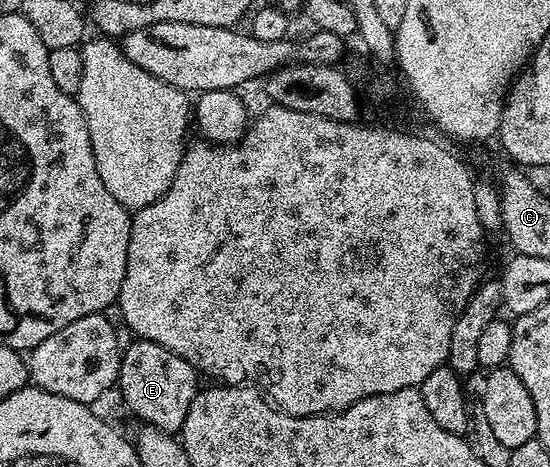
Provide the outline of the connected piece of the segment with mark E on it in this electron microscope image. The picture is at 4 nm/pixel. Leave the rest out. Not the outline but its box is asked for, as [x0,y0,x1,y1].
[117,340,200,435]

